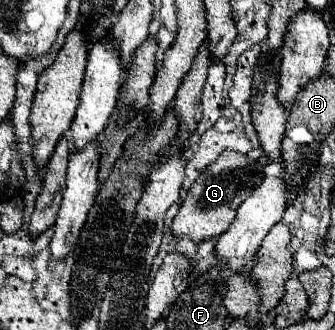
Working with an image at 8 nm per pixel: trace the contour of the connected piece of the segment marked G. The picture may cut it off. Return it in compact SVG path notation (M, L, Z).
M224 150L216 162L212 162L204 174L190 186L188 196L180 204L180 210L172 222L172 234L180 238L190 238L202 242L210 236L220 236L228 230L230 222L236 216L236 208L254 192L254 186L260 186L264 180L264 168L258 160L248 158L246 154Z

